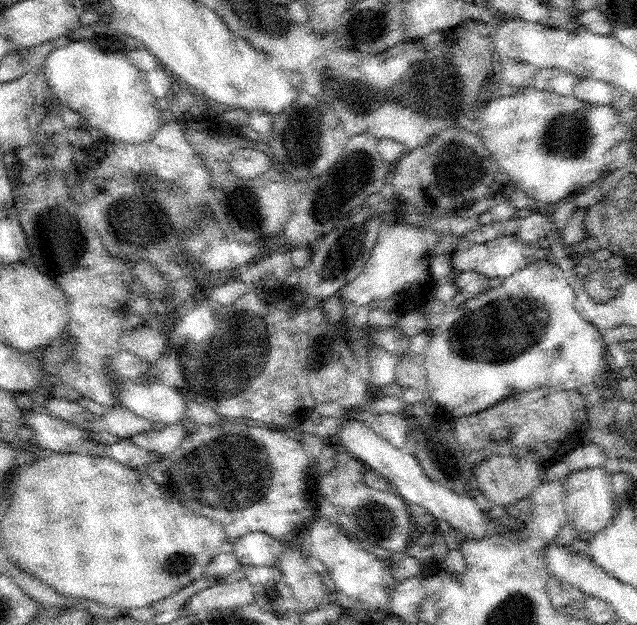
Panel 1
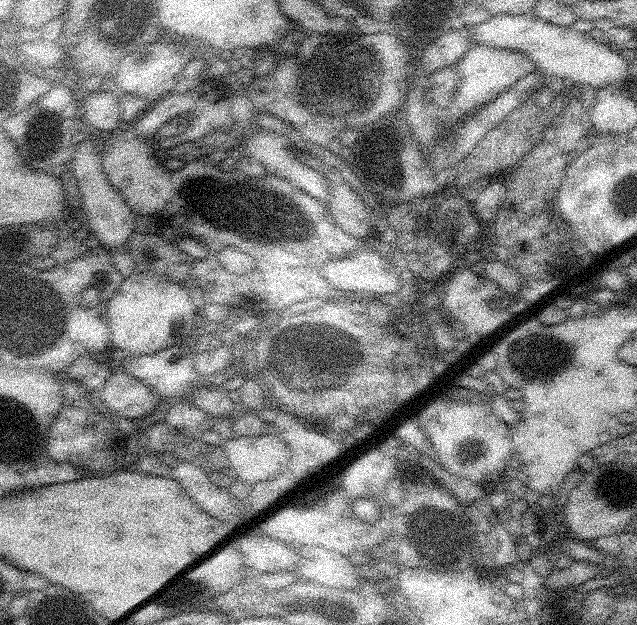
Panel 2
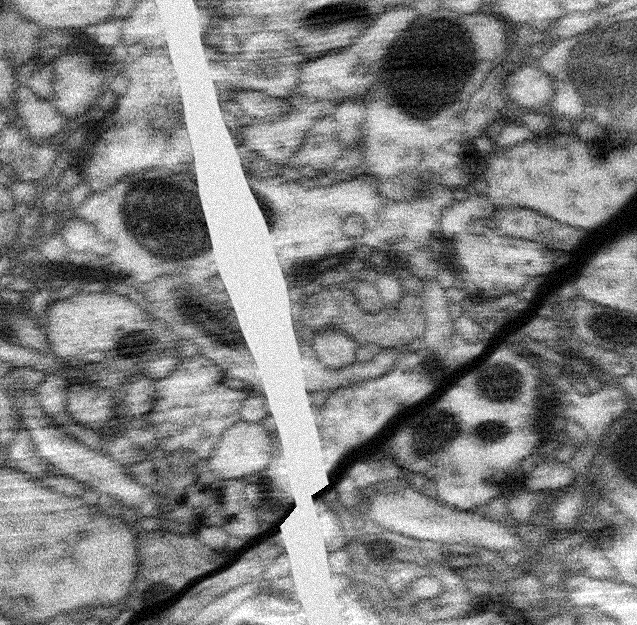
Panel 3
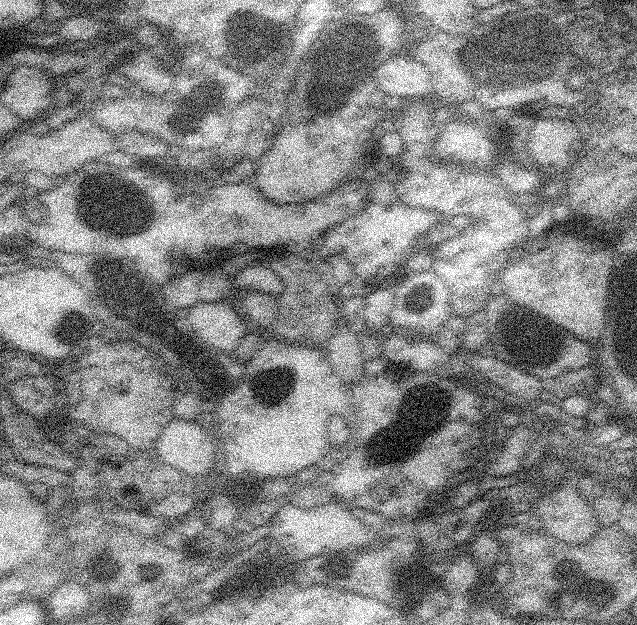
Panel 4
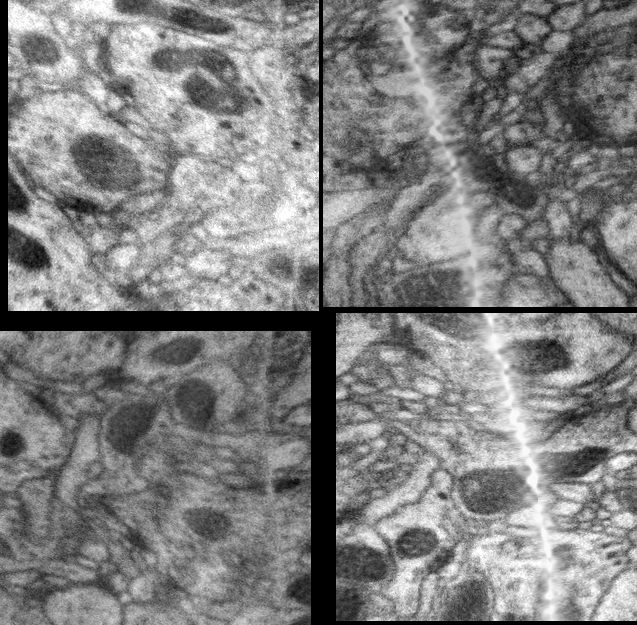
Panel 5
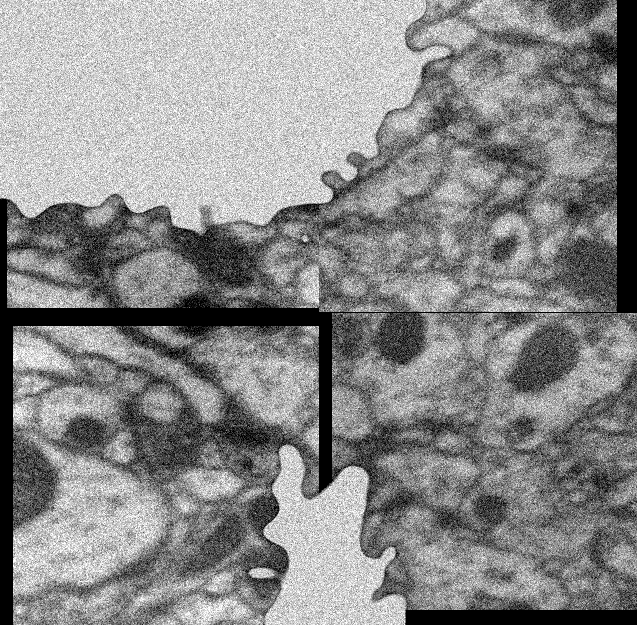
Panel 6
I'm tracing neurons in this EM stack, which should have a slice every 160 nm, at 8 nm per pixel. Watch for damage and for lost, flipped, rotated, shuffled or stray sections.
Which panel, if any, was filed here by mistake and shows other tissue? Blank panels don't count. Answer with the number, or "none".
5

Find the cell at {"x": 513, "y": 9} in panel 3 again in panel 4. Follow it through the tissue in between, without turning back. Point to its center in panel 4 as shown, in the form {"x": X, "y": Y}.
{"x": 446, "y": 4}

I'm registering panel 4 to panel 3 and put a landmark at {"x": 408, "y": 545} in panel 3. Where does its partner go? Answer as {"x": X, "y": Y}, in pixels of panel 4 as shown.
{"x": 346, "y": 566}

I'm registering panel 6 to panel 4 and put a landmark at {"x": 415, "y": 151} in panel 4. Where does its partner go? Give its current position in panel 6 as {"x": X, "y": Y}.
{"x": 488, "y": 110}

